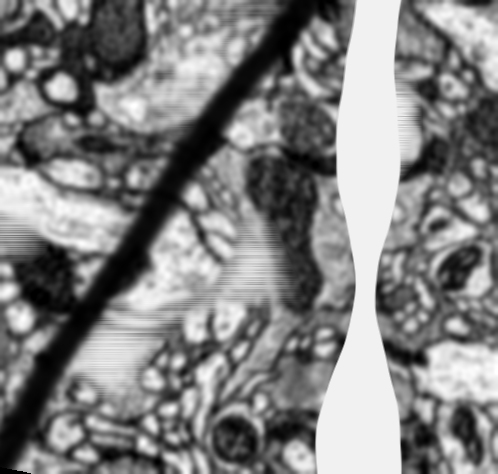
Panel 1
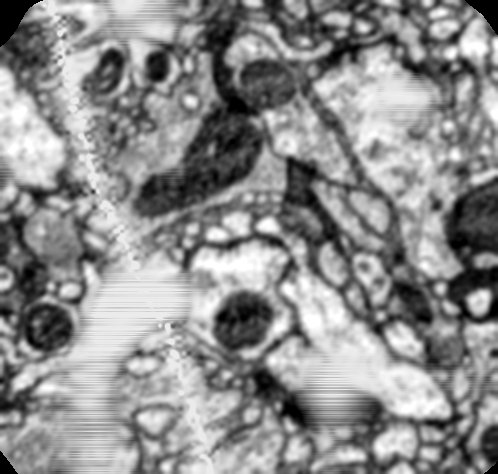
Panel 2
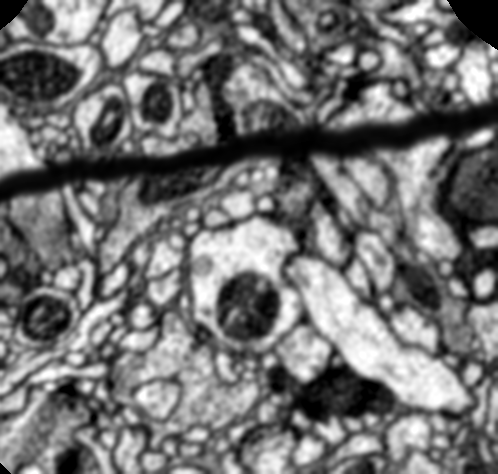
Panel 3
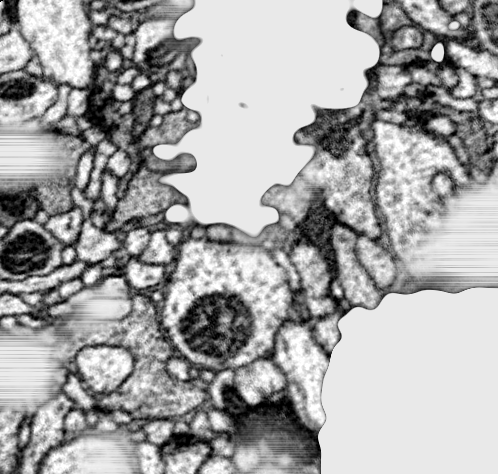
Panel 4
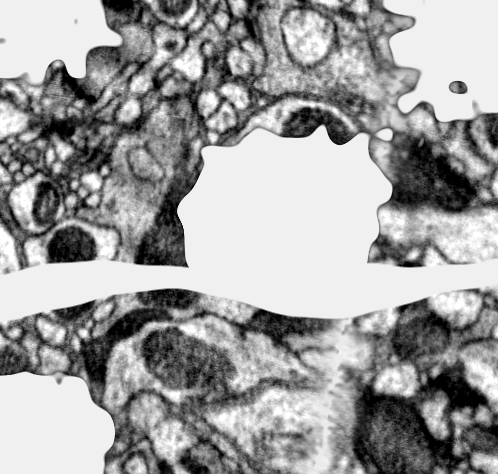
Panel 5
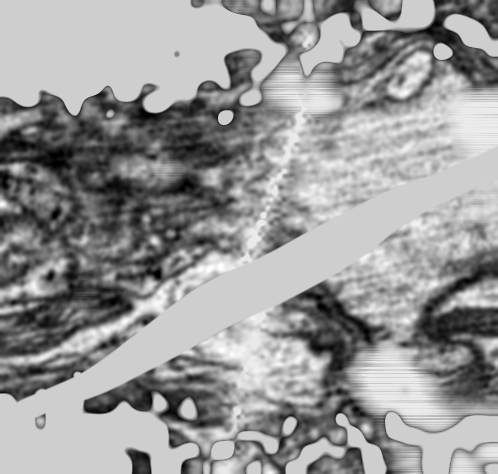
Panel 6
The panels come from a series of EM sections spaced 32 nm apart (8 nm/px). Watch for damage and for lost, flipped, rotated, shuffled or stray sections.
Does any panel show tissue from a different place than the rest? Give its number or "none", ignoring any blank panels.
6

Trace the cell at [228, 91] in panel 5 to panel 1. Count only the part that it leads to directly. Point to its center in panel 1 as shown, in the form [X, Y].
[195, 321]

